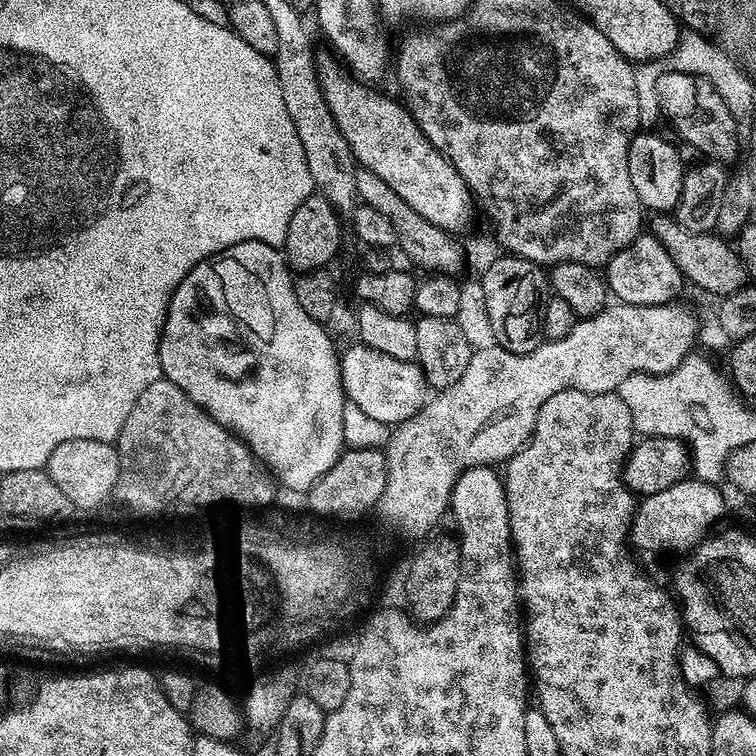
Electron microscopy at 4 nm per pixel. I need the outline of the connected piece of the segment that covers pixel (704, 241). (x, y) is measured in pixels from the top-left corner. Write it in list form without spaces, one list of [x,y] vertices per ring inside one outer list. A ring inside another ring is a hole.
[[[660,214],[650,228],[651,235],[655,236],[666,250],[666,254],[674,260],[674,266],[684,275],[689,285],[701,288],[704,292],[713,292],[716,298],[729,296],[731,292],[745,287],[746,273],[741,257],[731,247],[728,248],[719,240],[719,235],[707,236],[704,230],[689,230],[680,227],[675,219],[668,214]]]

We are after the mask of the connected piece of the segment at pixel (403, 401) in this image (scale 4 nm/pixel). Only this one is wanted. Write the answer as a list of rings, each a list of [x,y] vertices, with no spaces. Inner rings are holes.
[[[359,342],[353,344],[353,348],[348,348],[345,352],[343,349],[339,353],[340,381],[344,387],[345,397],[354,406],[358,406],[358,410],[370,414],[370,418],[378,418],[378,422],[382,422],[383,424],[395,426],[411,420],[430,399],[428,380],[420,369],[419,363],[411,360],[395,360],[394,358],[390,358],[390,354],[382,354],[365,344]]]

